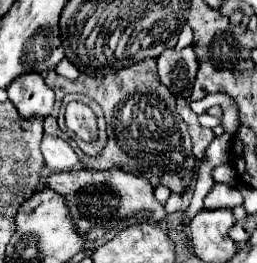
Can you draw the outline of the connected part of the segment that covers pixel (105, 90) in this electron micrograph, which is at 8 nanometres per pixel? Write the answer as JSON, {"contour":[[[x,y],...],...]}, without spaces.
{"contour":[[[146,58],[144,62],[106,76],[80,74],[76,80],[62,78],[50,70],[44,80],[56,92],[56,102],[62,102],[66,92],[84,92],[104,110],[108,144],[98,160],[82,160],[88,170],[108,170],[116,166],[130,174],[140,174],[140,170],[144,170],[144,176],[152,182],[152,186],[168,186],[174,194],[186,192],[194,178],[190,134],[184,120],[176,112],[174,94],[158,80],[154,58]]]}

